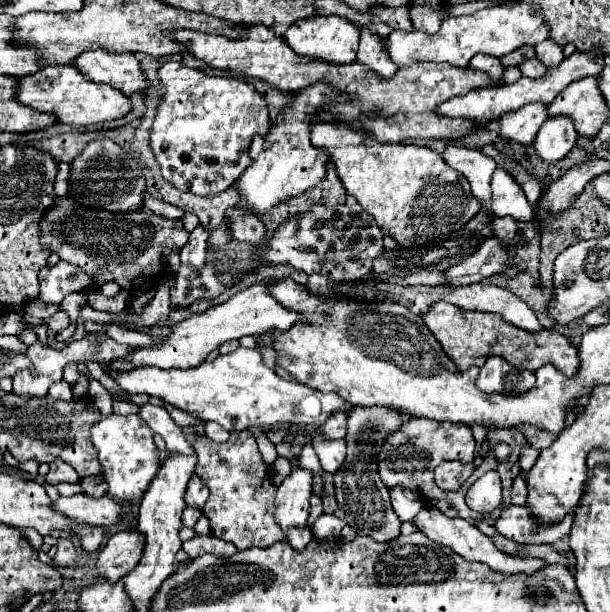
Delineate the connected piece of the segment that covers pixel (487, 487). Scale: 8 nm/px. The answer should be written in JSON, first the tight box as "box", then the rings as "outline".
{"box":[465,471,502,515],"outline":[[[488,471],[484,473],[468,489],[465,497],[466,505],[472,509],[472,511],[478,511],[482,515],[486,513],[492,513],[494,509],[500,507],[502,503],[502,485],[500,485],[500,477],[496,471]]]}

